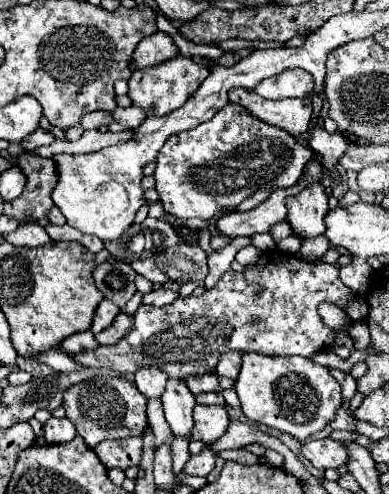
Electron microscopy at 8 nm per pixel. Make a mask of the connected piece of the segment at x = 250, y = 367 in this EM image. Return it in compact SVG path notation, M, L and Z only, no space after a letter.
M245 352L235 386L241 412L249 420L287 432L297 440L323 430L341 406L339 382L325 366L303 356L267 356L259 352Z

